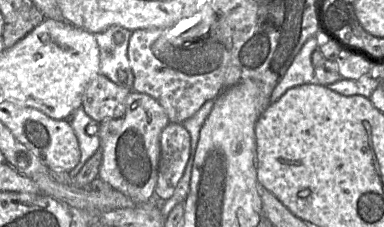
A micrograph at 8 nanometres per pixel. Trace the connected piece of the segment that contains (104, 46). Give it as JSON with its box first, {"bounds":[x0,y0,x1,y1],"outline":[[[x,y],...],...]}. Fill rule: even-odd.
{"bounds":[94,25,134,89],"outline":[[[113,25],[105,31],[94,34],[100,50],[100,69],[99,72],[110,79],[112,82],[132,89],[134,75],[128,58],[128,45],[133,31],[124,27]],[[121,32],[124,41],[120,44],[114,41],[114,34]],[[118,69],[126,71],[126,80],[118,77]]]}

